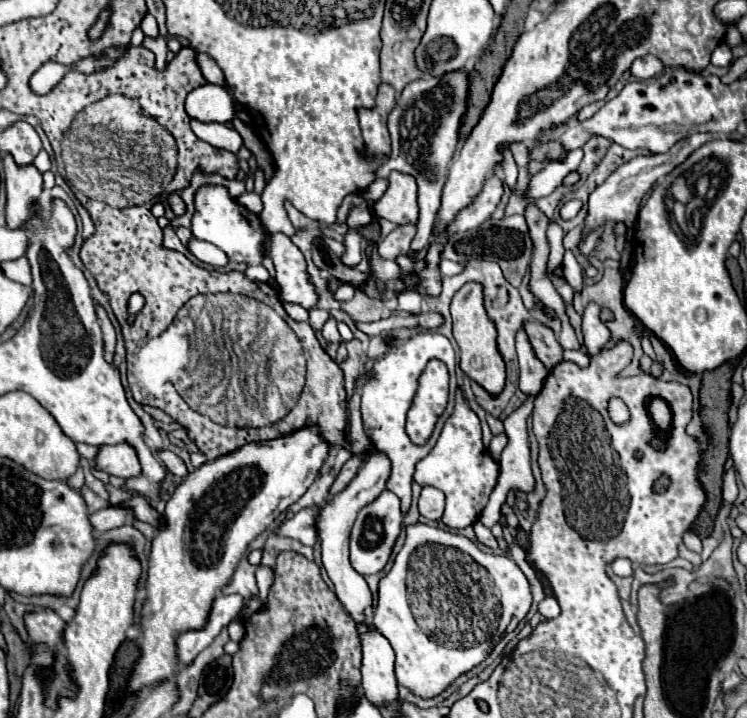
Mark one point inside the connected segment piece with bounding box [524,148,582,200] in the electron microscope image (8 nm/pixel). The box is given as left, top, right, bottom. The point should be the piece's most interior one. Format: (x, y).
(541, 185)

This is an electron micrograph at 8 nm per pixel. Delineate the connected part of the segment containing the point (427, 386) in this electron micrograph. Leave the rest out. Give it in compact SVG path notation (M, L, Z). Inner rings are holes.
M432 360L420 376L420 386L414 404L408 412L406 432L414 444L430 438L436 418L444 412L448 398L448 370L440 360Z

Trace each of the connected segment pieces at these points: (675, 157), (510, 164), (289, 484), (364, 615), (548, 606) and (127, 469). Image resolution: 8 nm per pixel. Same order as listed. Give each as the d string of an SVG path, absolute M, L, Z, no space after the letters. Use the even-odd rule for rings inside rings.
M692 134L680 142L676 142L666 154L652 154L652 156L636 156L628 162L624 162L620 168L616 168L602 186L598 186L588 200L588 216L586 216L586 230L590 232L596 226L608 222L608 220L618 220L624 222L630 230L636 224L636 216L640 210L640 202L644 198L644 194L652 188L652 184L660 178L666 176L668 172L672 172L676 166L680 166L694 150L698 150L700 146L704 146L706 142L710 142L714 136L712 134Z
M500 146L500 154L502 154L500 168L504 170L504 182L512 186L512 184L516 184L516 162L514 162L510 150L506 150L504 146Z
M310 426L278 440L246 444L232 454L220 456L214 462L206 462L198 470L190 472L188 478L174 490L172 498L166 502L162 524L152 538L152 550L148 556L146 600L142 604L138 622L142 630L140 660L128 678L128 694L138 694L144 688L162 684L178 674L176 636L190 630L202 630L206 626L214 598L224 586L230 584L236 564L246 554L248 544L308 490L308 486L320 474L328 452L330 444L324 442L316 426Z
M378 452L370 454L370 458L358 470L356 478L346 486L346 490L328 498L328 502L320 508L316 516L316 526L320 534L320 544L322 544L322 564L336 588L338 600L344 604L344 608L354 618L354 622L368 622L368 608L372 604L372 594L368 590L366 580L352 568L348 560L348 538L350 538L352 524L358 516L358 510L374 502L386 490L388 478L390 478L390 460L386 458L386 454L378 454Z
M548 596L548 598L544 598L544 600L538 604L538 612L544 614L546 618L556 618L556 616L560 614L560 606L558 606L558 602L556 602L554 596Z
M128 444L100 446L94 458L94 468L120 478L132 478L140 474L140 462L136 458L134 448L130 448Z

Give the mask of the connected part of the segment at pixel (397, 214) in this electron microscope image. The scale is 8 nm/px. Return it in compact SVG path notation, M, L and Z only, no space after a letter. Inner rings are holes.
M390 172L388 176L388 190L386 194L372 204L372 214L376 218L390 220L398 226L418 222L418 202L416 192L418 186L410 174Z

